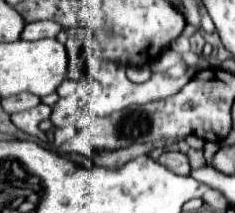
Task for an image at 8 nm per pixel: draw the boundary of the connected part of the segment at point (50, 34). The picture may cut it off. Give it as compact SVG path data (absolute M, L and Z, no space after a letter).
M31 22L23 28L21 38L23 40L41 40L41 38L55 38L55 34L63 30L61 26L55 26L55 22Z

